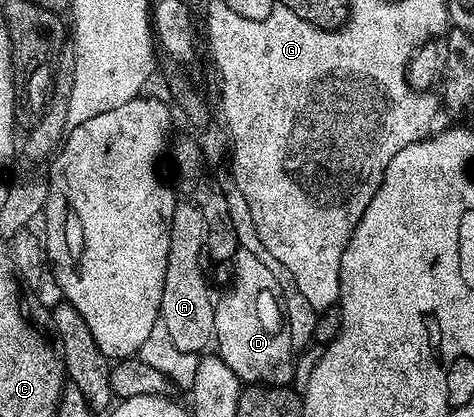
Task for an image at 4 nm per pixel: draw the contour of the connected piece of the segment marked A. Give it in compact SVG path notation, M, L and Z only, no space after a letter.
M180 199L177 200L176 206L174 207L174 219L170 223L170 255L166 259L166 283L162 287L162 303L160 304L160 319L159 324L166 327L166 332L170 335L170 340L174 342L174 347L178 347L178 351L186 351L187 353L199 354L200 349L204 349L213 340L216 328L214 327L214 315L216 314L216 306L214 304L214 296L208 290L208 281L204 278L204 269L200 266L200 257L202 261L202 254L204 253L204 224L202 223L202 215L198 212L198 207L192 204L191 200Z

